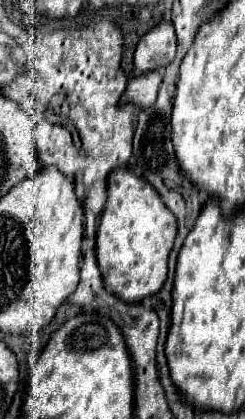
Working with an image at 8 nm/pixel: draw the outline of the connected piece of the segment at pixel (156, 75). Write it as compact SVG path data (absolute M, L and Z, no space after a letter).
M146 72L132 78L122 94L122 104L134 104L136 108L150 108L158 96L158 88L162 84L162 72Z

